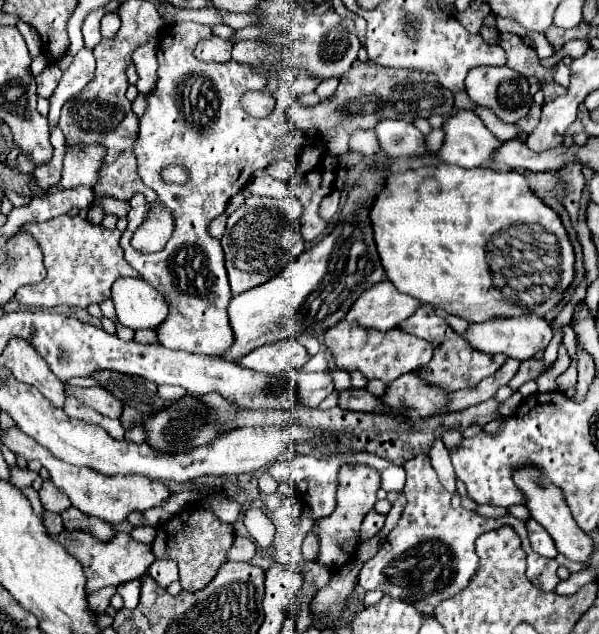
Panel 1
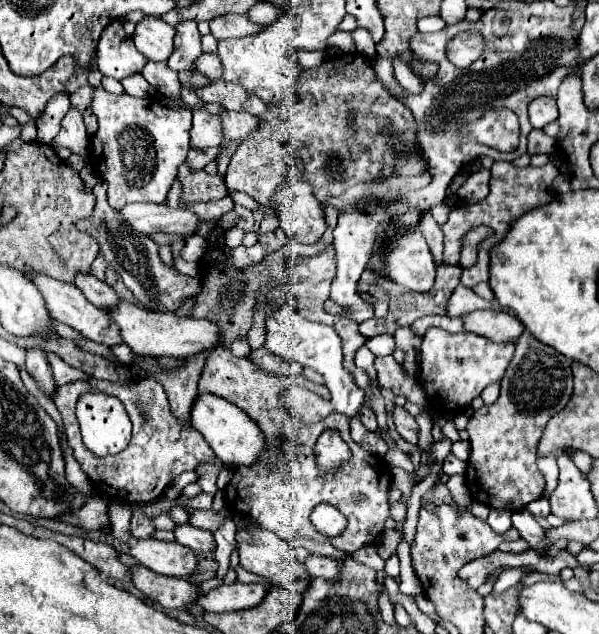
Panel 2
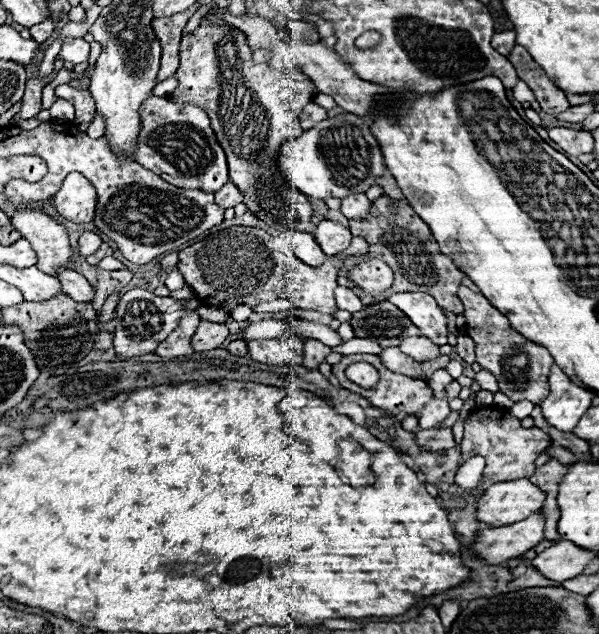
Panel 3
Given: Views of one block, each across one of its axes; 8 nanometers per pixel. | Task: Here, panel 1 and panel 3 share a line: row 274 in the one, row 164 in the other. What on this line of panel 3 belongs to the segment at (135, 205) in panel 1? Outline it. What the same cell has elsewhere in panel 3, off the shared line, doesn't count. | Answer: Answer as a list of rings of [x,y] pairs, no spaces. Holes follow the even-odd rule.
[[[162,96],[148,98],[148,122],[140,132],[138,158],[138,164],[178,188],[218,192],[218,188],[228,182],[226,154],[220,148],[204,110],[190,104],[174,104]]]

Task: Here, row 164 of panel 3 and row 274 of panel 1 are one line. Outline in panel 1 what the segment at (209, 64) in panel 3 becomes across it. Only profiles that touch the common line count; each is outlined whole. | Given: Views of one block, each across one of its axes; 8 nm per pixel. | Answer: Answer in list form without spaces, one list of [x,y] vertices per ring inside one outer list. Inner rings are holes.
[[[292,194],[282,200],[250,196],[228,218],[228,226],[224,236],[220,238],[220,244],[226,256],[226,270],[230,276],[232,296],[242,294],[250,288],[256,288],[266,280],[274,278],[300,252],[304,252],[304,238],[300,232],[300,214],[302,214],[302,204]]]

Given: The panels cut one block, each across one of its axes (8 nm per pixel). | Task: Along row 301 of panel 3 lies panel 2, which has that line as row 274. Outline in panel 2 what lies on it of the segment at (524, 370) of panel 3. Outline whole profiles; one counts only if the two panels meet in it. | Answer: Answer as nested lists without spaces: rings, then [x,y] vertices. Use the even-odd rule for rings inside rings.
[[[494,162],[492,164],[492,178],[490,178],[490,194],[476,204],[468,204],[468,202],[458,202],[456,206],[452,206],[450,216],[446,220],[446,224],[442,224],[442,232],[444,232],[444,262],[446,264],[458,264],[458,256],[460,256],[460,238],[472,228],[472,226],[488,226],[494,230],[492,236],[488,236],[486,240],[482,240],[478,244],[478,260],[474,266],[462,268],[462,276],[460,276],[460,284],[462,286],[474,286],[482,280],[488,280],[488,252],[494,244],[498,244],[506,230],[508,224],[522,216],[524,212],[548,204],[556,192],[552,188],[552,182],[556,180],[556,176],[560,174],[558,166],[548,162],[546,166],[534,168],[534,166],[526,166],[526,168],[516,168],[510,162]]]

